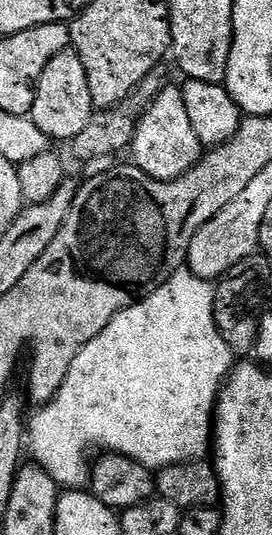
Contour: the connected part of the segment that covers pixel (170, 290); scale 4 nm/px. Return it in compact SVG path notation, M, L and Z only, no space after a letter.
M181 270L175 272L170 279L161 288L155 288L149 296L139 300L134 306L122 310L74 358L62 386L58 390L56 397L49 404L37 407L36 413L31 413L30 419L26 424L26 448L30 453L31 459L40 467L45 468L50 474L50 478L64 490L80 490L89 483L90 480L90 456L88 460L88 451L95 444L101 444L105 453L119 452L121 456L129 456L134 462L138 462L143 468L149 470L159 470L166 466L175 464L186 464L195 461L197 458L204 458L210 452L210 441L214 436L214 413L216 410L216 401L220 395L220 389L224 386L224 381L228 379L228 373L234 367L234 357L230 346L221 333L220 327L214 322L214 294L215 287L209 281L198 278L194 273Z

